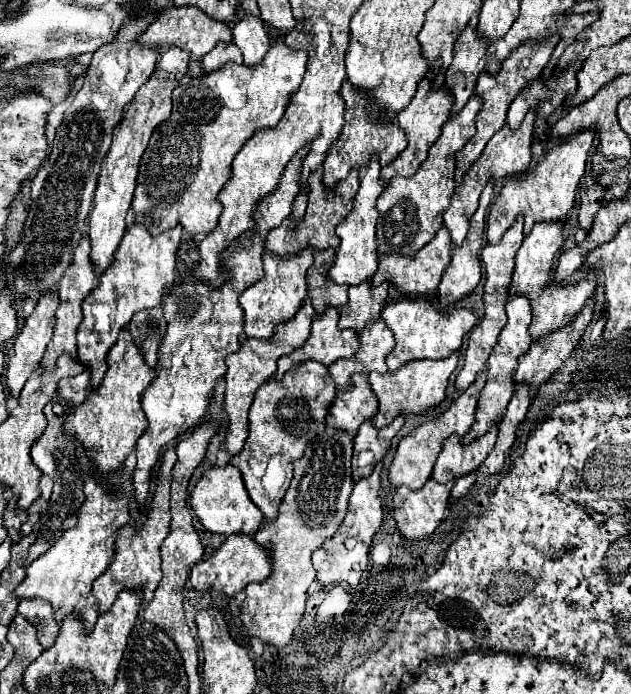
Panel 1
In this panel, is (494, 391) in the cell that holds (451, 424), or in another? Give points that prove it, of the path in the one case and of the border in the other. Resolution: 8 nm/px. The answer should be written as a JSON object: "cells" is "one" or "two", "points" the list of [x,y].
{"cells":"two","points":[[461,436],[464,436],[471,429],[471,426],[475,424],[478,399],[488,380],[487,366]]}

